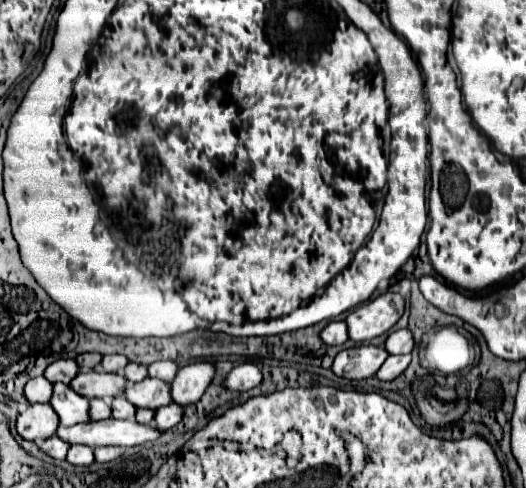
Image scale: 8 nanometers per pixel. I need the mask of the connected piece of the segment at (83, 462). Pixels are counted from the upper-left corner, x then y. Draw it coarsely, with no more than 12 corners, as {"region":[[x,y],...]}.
{"region":[[70,446],[66,460],[72,466],[90,466],[94,452],[88,446]]}

